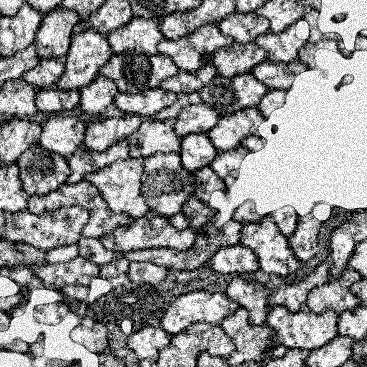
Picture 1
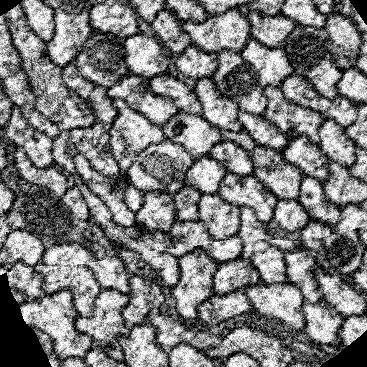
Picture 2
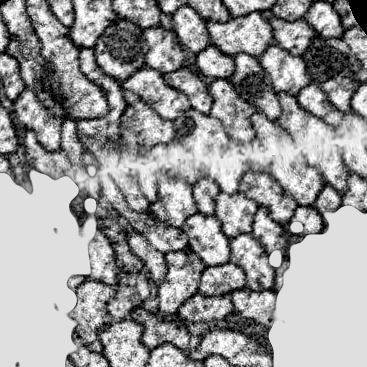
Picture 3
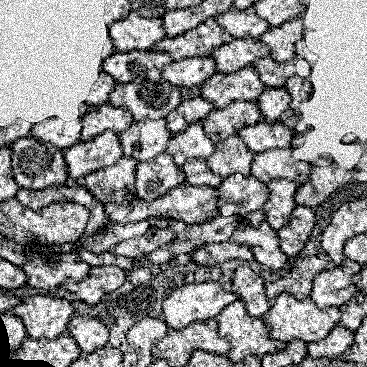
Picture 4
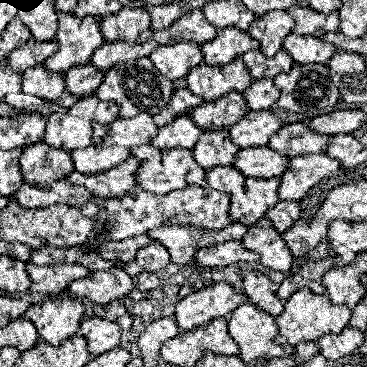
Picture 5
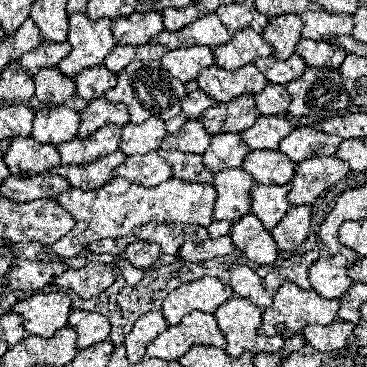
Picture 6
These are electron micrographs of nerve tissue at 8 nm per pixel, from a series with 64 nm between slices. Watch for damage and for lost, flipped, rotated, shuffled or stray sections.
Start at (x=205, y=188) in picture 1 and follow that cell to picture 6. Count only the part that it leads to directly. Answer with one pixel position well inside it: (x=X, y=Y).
(x=189, y=167)

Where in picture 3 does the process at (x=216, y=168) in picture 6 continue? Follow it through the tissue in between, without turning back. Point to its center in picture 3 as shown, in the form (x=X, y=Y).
(x=236, y=213)

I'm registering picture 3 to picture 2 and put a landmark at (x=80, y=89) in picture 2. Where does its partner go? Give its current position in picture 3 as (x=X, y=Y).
(x=95, y=79)

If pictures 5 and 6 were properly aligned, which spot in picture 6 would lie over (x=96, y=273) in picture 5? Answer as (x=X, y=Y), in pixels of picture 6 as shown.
(x=84, y=268)

